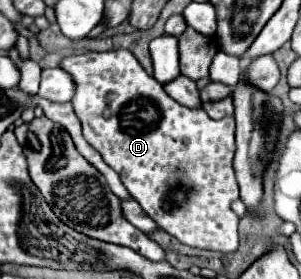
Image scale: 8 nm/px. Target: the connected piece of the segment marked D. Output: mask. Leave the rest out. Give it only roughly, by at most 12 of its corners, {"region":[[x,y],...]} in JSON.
{"region":[[123,48],[67,56],[85,140],[155,224],[235,252],[235,118]]}

